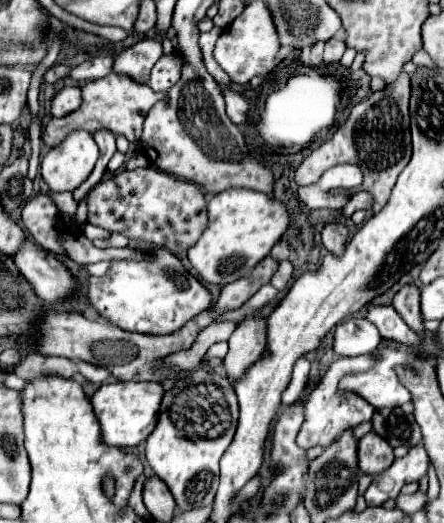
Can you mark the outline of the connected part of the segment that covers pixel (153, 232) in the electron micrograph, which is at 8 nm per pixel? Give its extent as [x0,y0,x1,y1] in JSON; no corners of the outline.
[86,168,206,254]

